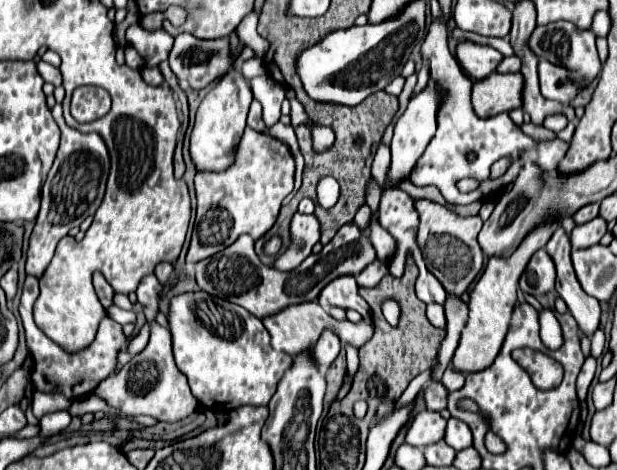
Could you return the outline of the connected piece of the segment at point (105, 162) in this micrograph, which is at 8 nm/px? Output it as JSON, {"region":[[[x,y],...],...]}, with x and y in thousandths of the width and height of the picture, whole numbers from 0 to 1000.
{"region":[[[91,223],[84,232],[84,245],[100,279],[100,300],[94,330],[88,338],[88,351],[78,368],[78,381],[68,398],[68,440],[58,466],[58,479],[49,500],[49,521],[42,538],[42,581],[68,589],[71,572],[78,568],[78,555],[88,543],[88,530],[94,513],[110,500],[117,483],[126,483],[143,457],[152,457],[152,449],[162,440],[172,381],[178,364],[178,330],[169,296],[159,283],[126,283],[123,274],[110,270],[100,249],[100,228]]]}

